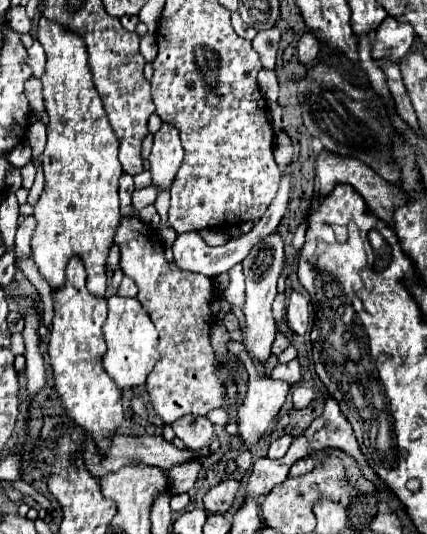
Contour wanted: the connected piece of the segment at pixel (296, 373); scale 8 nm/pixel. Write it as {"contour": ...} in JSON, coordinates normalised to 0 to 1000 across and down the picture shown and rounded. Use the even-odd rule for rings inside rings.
{"contour":[[[681,674],[672,682],[649,682],[635,697],[635,708],[653,708],[653,712],[667,712],[672,719],[691,723],[700,712],[705,712],[705,685],[700,685],[700,674]]]}

